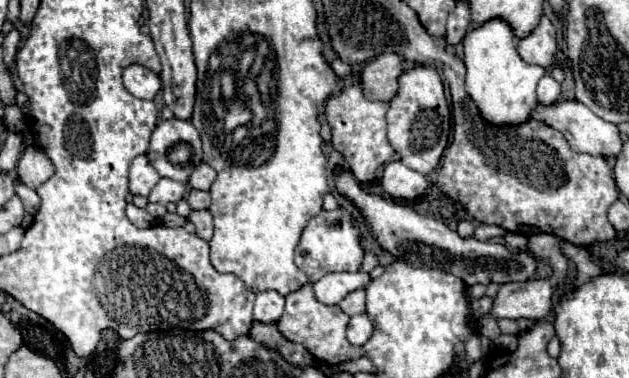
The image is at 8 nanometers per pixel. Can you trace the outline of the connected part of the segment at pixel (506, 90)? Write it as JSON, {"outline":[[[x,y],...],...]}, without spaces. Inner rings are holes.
{"outline":[[[497,18],[489,20],[467,32],[463,46],[463,62],[467,66],[465,88],[471,100],[475,100],[483,120],[489,124],[523,124],[523,120],[529,120],[535,110],[535,86],[545,70],[521,60],[511,26]]]}

